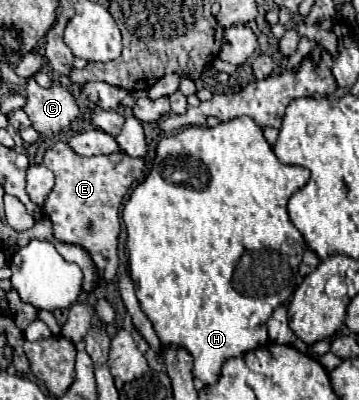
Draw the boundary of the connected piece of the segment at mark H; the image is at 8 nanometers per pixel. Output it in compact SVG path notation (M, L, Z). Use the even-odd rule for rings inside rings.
M242 116L242 118L234 118L230 122L222 122L214 128L186 126L180 132L162 138L156 146L156 156L154 156L154 162L152 162L152 170L148 172L148 176L140 184L134 186L128 202L124 204L122 220L124 220L126 230L128 230L126 246L128 246L130 276L132 276L134 288L136 288L138 302L142 304L142 310L150 318L150 322L152 322L152 326L154 326L154 330L156 330L162 344L166 344L166 346L168 344L178 344L178 346L186 348L192 354L192 358L194 358L192 372L204 384L214 384L218 380L218 372L220 372L224 360L234 358L234 356L242 356L242 354L246 354L246 352L250 352L250 350L254 350L254 348L268 342L266 322L268 322L270 314L274 312L276 306L286 304L292 298L296 286L300 284L298 266L302 262L302 252L306 250L306 244L304 244L302 234L296 230L296 226L288 218L286 202L298 188L302 188L306 184L308 178L310 178L308 168L282 164L276 158L272 146L262 136L262 128L252 118Z

